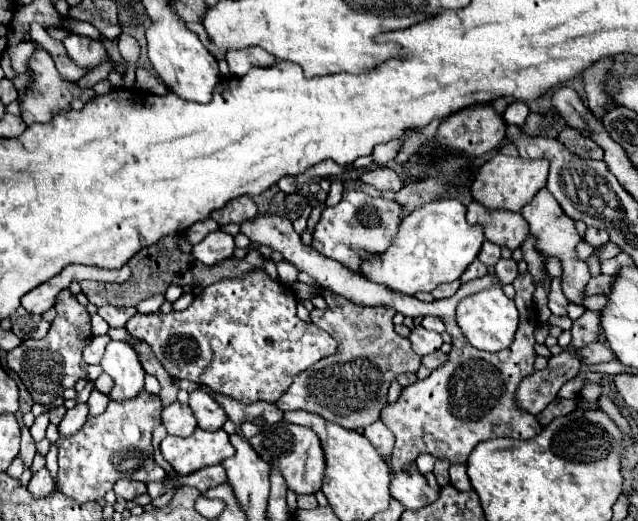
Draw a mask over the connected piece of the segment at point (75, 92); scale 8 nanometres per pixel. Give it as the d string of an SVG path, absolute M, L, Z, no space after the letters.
M43 48L35 50L35 54L31 56L29 70L33 72L33 82L29 86L25 100L21 102L21 118L25 120L27 126L31 126L35 122L47 122L47 120L51 120L51 116L55 116L55 112L61 112L61 110L79 110L79 108L83 108L83 104L87 100L97 96L92 88L80 89L75 84L59 84L59 72L55 68L55 62L53 62L51 54Z

